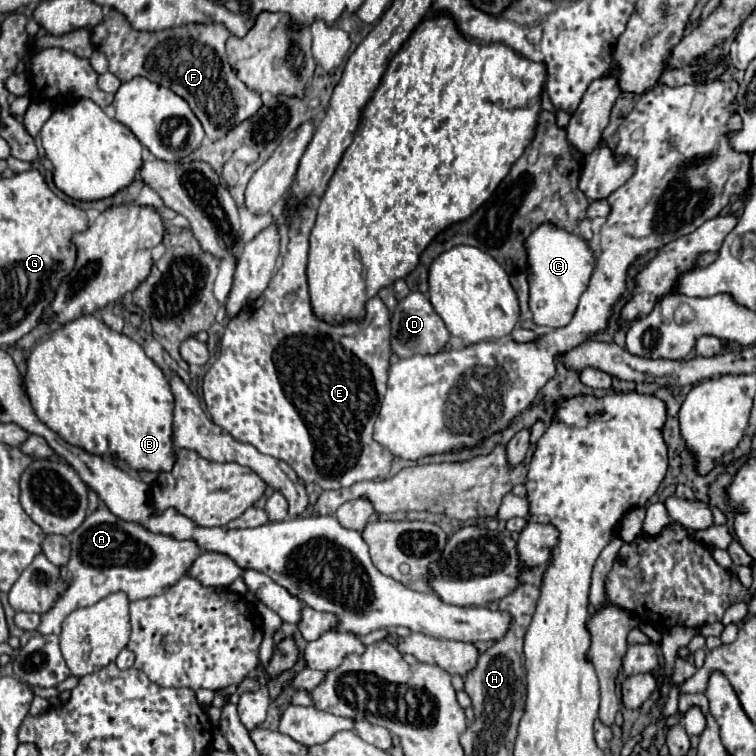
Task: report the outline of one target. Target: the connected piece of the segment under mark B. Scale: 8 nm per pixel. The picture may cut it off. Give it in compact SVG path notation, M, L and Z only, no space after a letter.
M86 314L86 316L80 316L68 324L64 324L62 328L54 330L48 334L46 340L40 340L32 350L30 350L30 356L26 358L26 374L24 374L24 390L26 390L26 396L30 398L30 404L36 412L36 416L48 426L52 428L56 434L60 434L68 444L72 446L78 446L78 448L84 448L88 452L96 452L98 456L102 454L110 454L110 456L118 456L122 462L126 462L130 466L130 470L152 470L152 472L168 472L168 468L172 468L174 460L172 460L172 392L168 388L168 380L164 376L164 372L144 354L142 346L136 344L132 338L128 338L126 334L118 334L114 332L112 328L108 328L100 318L92 316L92 314Z

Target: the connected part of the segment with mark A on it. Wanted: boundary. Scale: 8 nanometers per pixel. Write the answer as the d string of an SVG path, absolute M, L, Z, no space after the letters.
M100 506L94 514L90 514L76 532L70 534L72 542L72 556L66 566L62 566L62 576L66 582L70 582L70 588L64 592L64 596L58 598L54 608L46 614L42 614L42 624L38 626L40 634L60 634L62 620L76 608L92 606L104 596L112 592L126 592L130 600L140 600L156 594L164 594L168 588L172 588L182 576L186 576L192 562L202 554L202 548L194 540L176 540L172 536L154 534L146 530L142 524L126 522L118 516L114 516L106 506Z

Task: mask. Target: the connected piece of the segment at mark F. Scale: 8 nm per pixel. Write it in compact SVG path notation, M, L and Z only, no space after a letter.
M108 8L104 20L92 28L92 44L106 54L112 74L116 74L122 82L128 82L134 76L144 76L170 88L190 104L192 112L196 112L196 118L202 122L212 140L226 136L228 130L252 116L252 112L258 112L262 104L260 94L250 90L230 68L224 52L228 36L230 32L226 26L218 22L140 32L134 30L126 16L114 8Z

